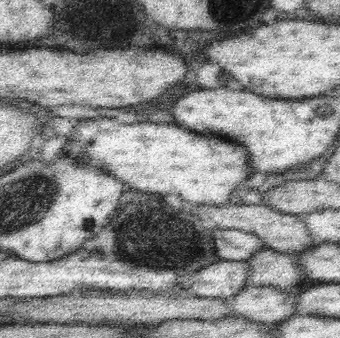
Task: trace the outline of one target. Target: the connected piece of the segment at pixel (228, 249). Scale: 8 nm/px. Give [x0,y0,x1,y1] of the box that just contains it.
[212,227,263,262]

